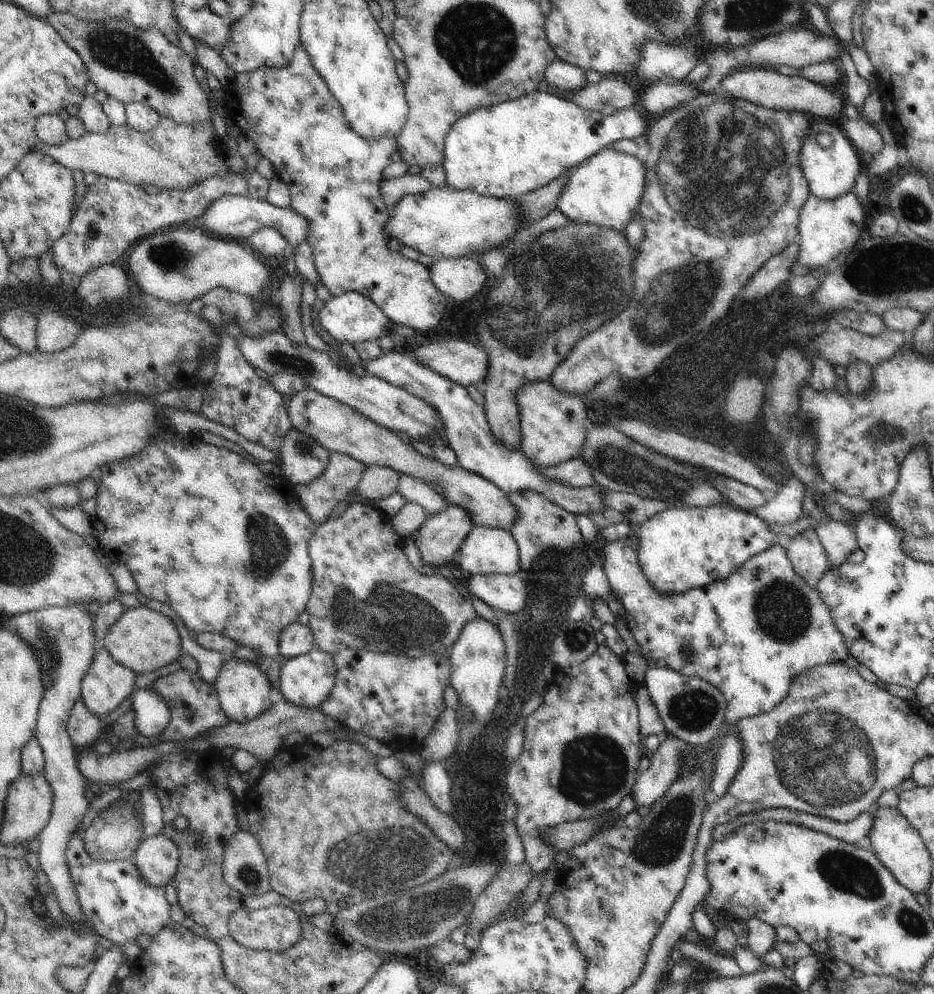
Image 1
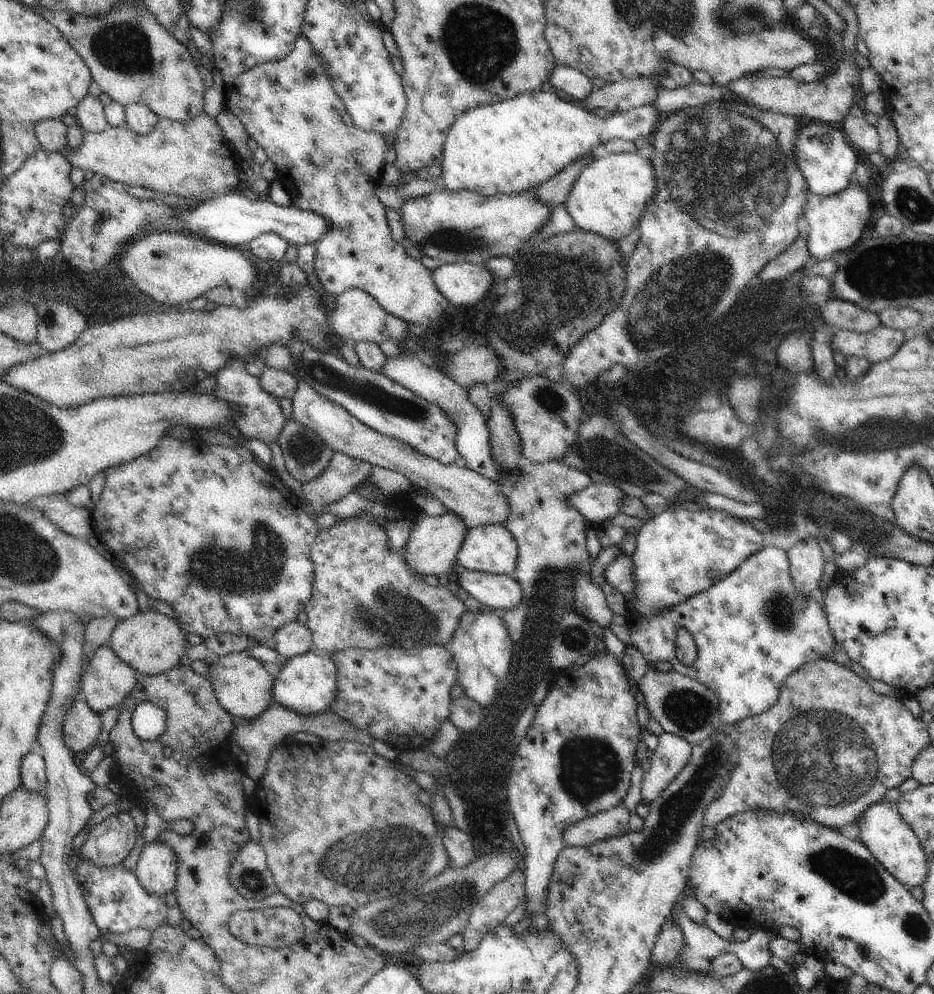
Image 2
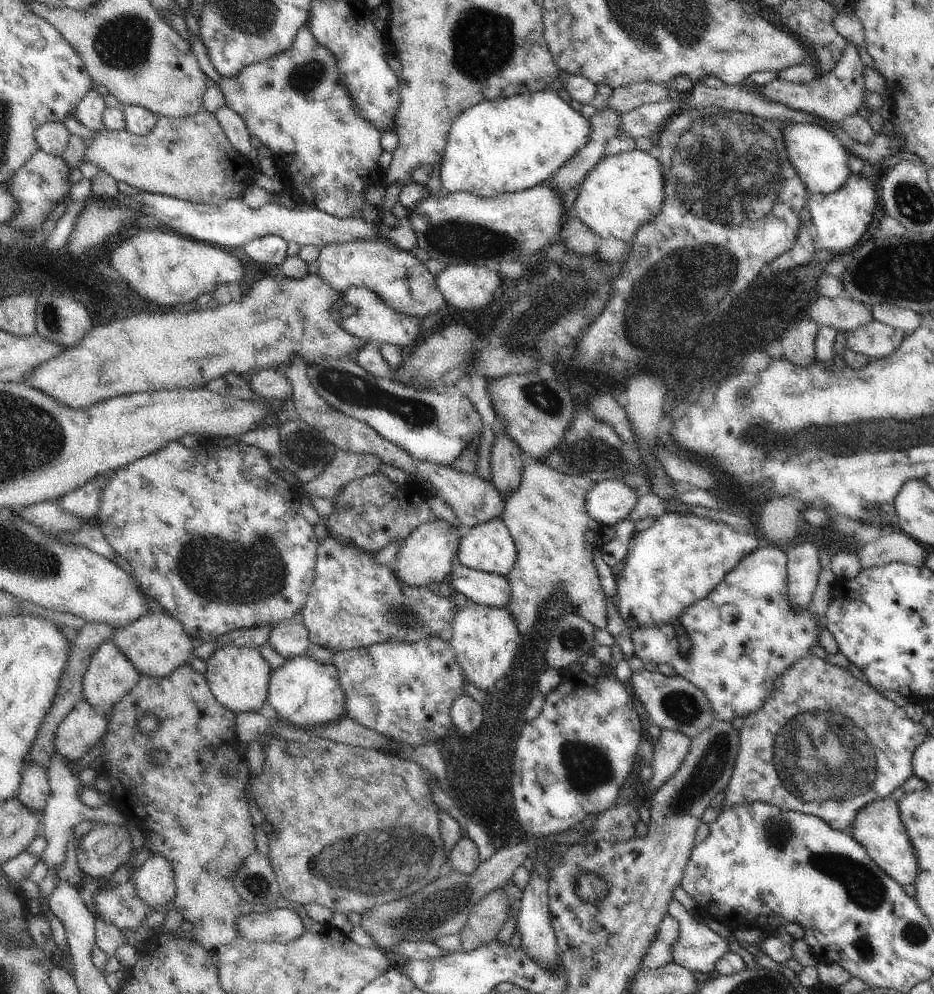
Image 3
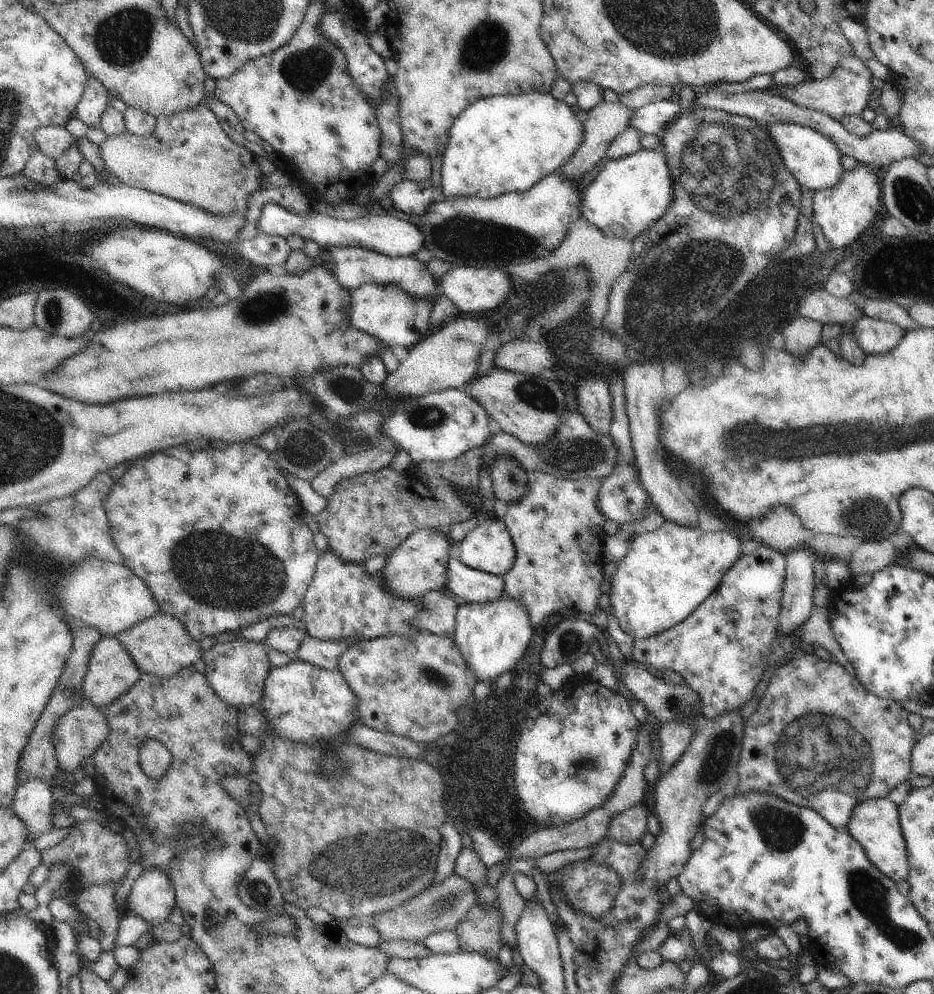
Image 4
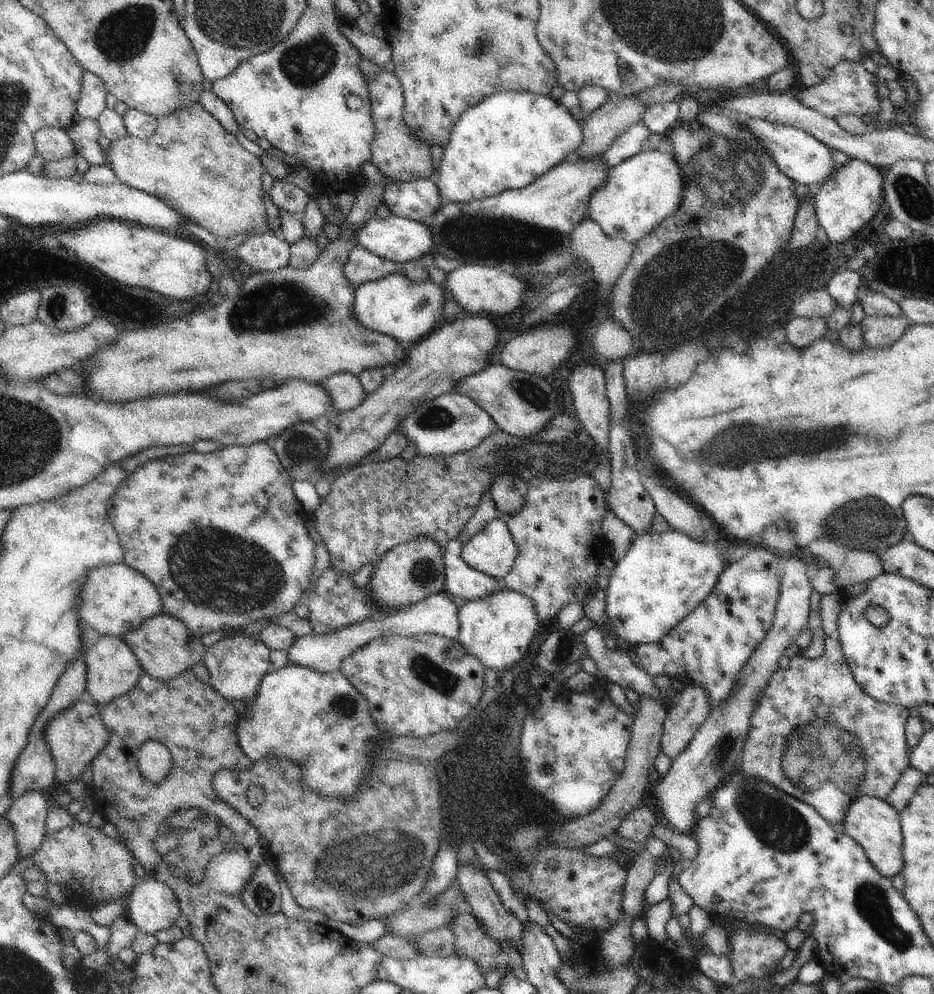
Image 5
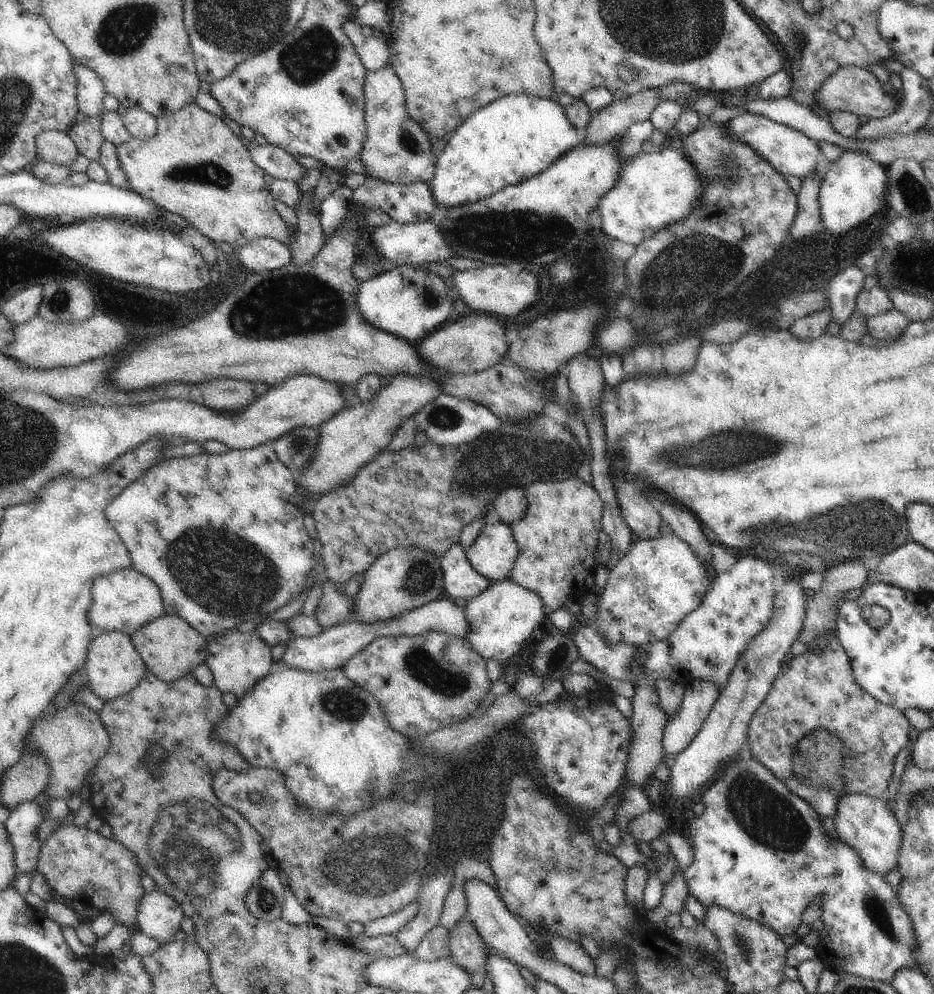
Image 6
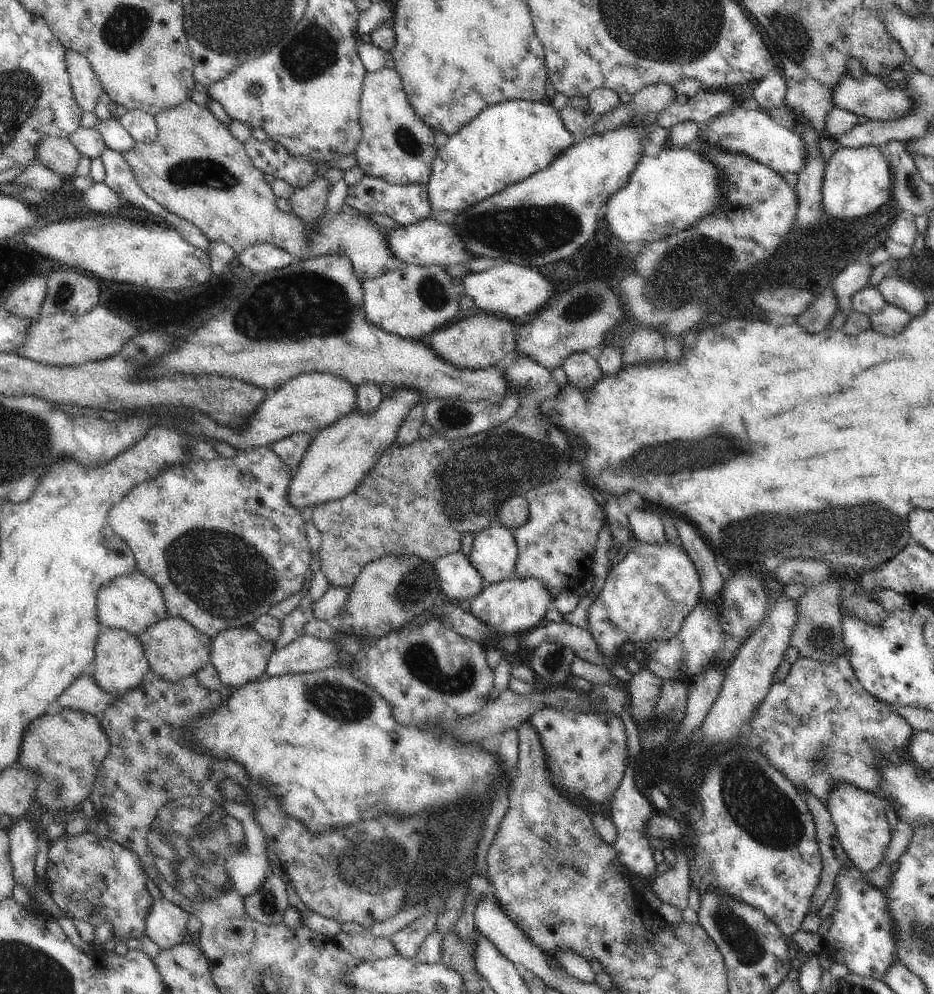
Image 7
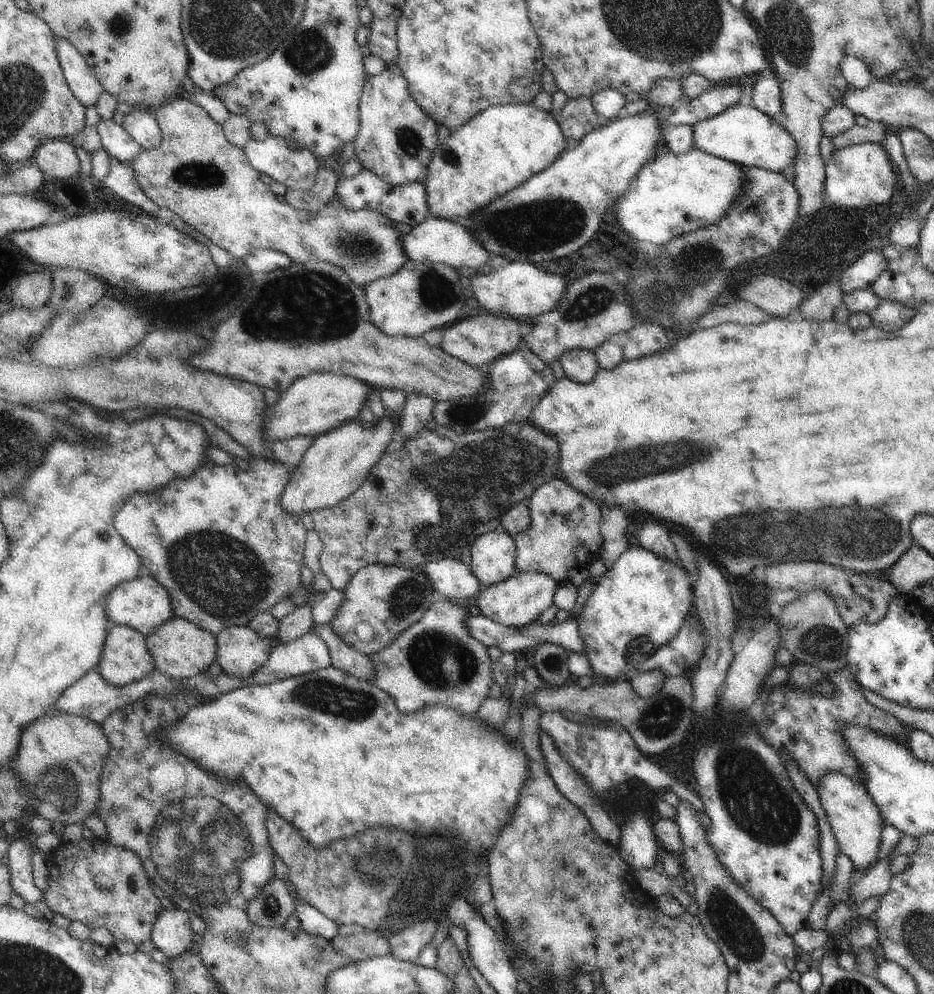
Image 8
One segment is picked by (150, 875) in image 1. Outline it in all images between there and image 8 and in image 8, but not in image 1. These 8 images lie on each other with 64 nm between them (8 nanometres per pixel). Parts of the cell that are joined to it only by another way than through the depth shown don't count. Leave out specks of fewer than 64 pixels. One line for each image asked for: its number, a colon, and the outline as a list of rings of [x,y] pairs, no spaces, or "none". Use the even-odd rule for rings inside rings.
2: [[[157,840],[147,844],[139,856],[137,876],[149,894],[165,898],[167,892],[175,892],[177,858],[173,848]]]
3: [[[151,854],[149,860],[137,870],[135,880],[143,902],[147,902],[153,908],[153,912],[165,914],[173,906],[177,888],[171,866],[161,854]]]
4: [[[155,866],[151,870],[145,868],[133,886],[129,902],[133,916],[141,916],[143,920],[151,922],[153,928],[167,922],[169,914],[175,910],[175,890],[165,870]]]
5: [[[145,878],[131,894],[129,912],[139,930],[153,936],[159,930],[173,926],[181,910],[171,888],[159,880]]]
6: [[[157,886],[153,892],[145,894],[139,906],[139,930],[141,934],[153,938],[161,944],[171,944],[175,932],[181,930],[181,918],[185,914],[181,912],[179,902],[175,902],[169,894],[161,892]]]
7: [[[155,900],[153,914],[149,916],[149,938],[151,942],[161,950],[167,952],[175,946],[183,944],[183,936],[187,934],[185,924],[187,924],[189,914],[181,908],[175,906],[169,900]]]
8: [[[173,908],[171,912],[169,910],[163,910],[155,922],[155,932],[153,932],[153,946],[157,950],[163,952],[163,956],[167,958],[167,962],[173,962],[181,956],[185,956],[191,948],[191,942],[195,942],[197,936],[191,932],[191,926],[189,926],[189,916],[187,916],[187,910],[177,910]]]

